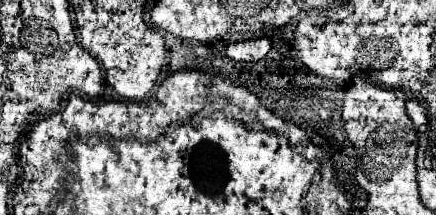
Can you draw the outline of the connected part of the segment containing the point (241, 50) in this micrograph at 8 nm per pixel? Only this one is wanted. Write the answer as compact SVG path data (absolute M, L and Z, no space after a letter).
M256 38L244 42L230 42L226 46L226 56L236 62L258 62L266 56L272 42L270 38Z

